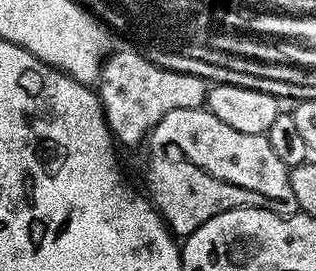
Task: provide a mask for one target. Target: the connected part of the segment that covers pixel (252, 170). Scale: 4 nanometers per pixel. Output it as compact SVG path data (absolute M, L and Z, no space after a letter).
M195 106L194 108L174 108L170 112L160 115L158 124L153 126L150 131L150 142L156 145L156 148L164 148L160 146L173 146L177 150L175 152L181 159L189 162L191 165L196 165L202 170L202 172L208 173L212 177L217 177L218 180L225 181L226 184L234 184L240 188L249 189L252 192L258 192L263 194L270 199L270 201L281 201L287 208L296 206L294 200L294 188L290 188L290 176L288 175L289 166L282 164L282 160L278 160L278 152L274 152L274 148L270 148L270 140L267 134L251 134L250 132L238 132L238 128L230 128L230 124L222 124L222 120L218 120L218 116L214 116L212 111L205 108L204 106Z

